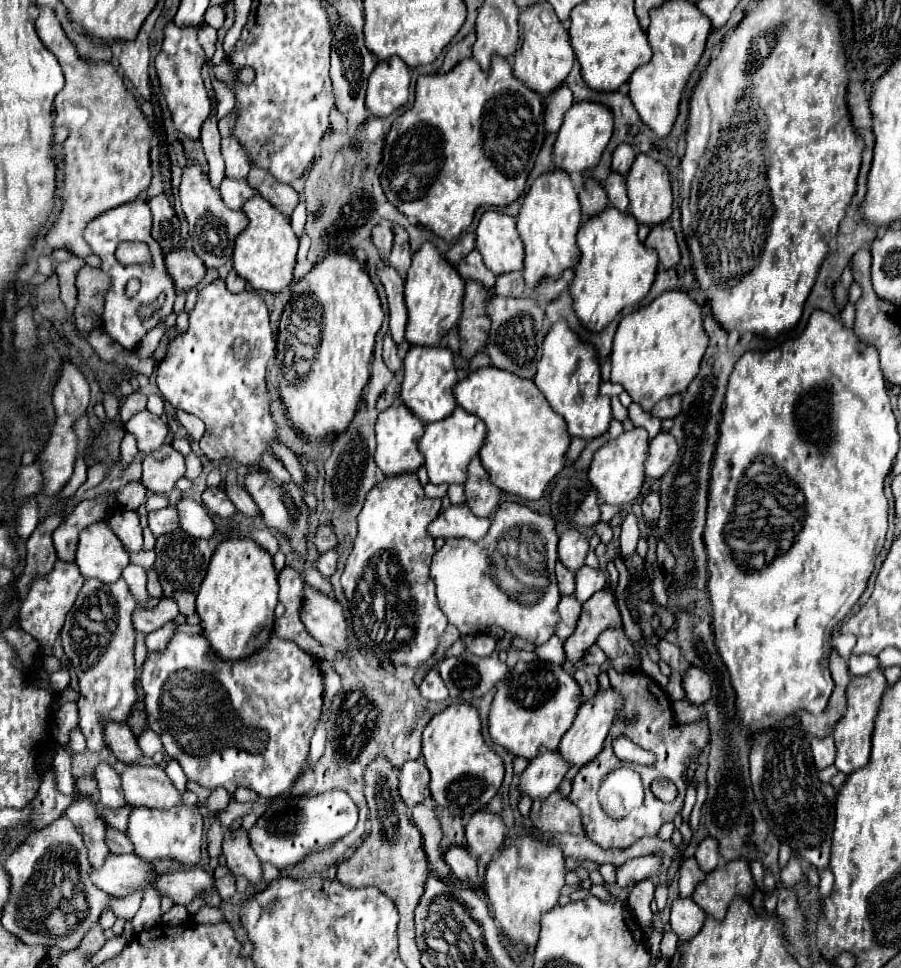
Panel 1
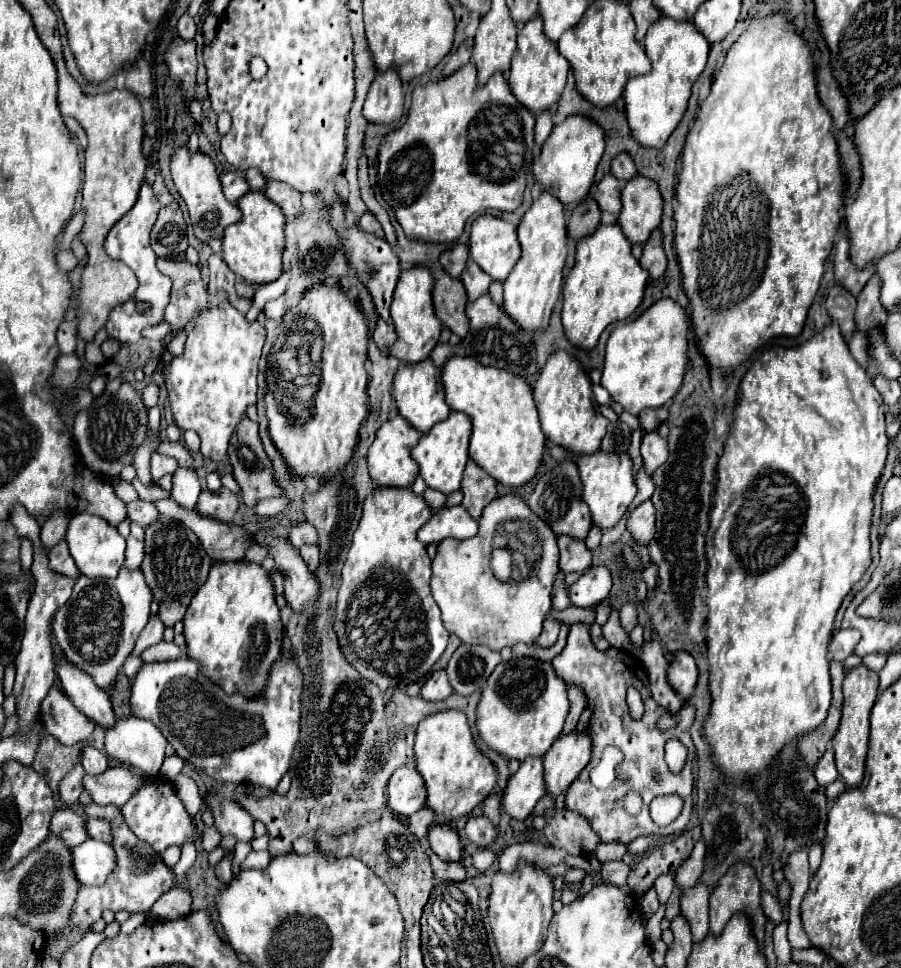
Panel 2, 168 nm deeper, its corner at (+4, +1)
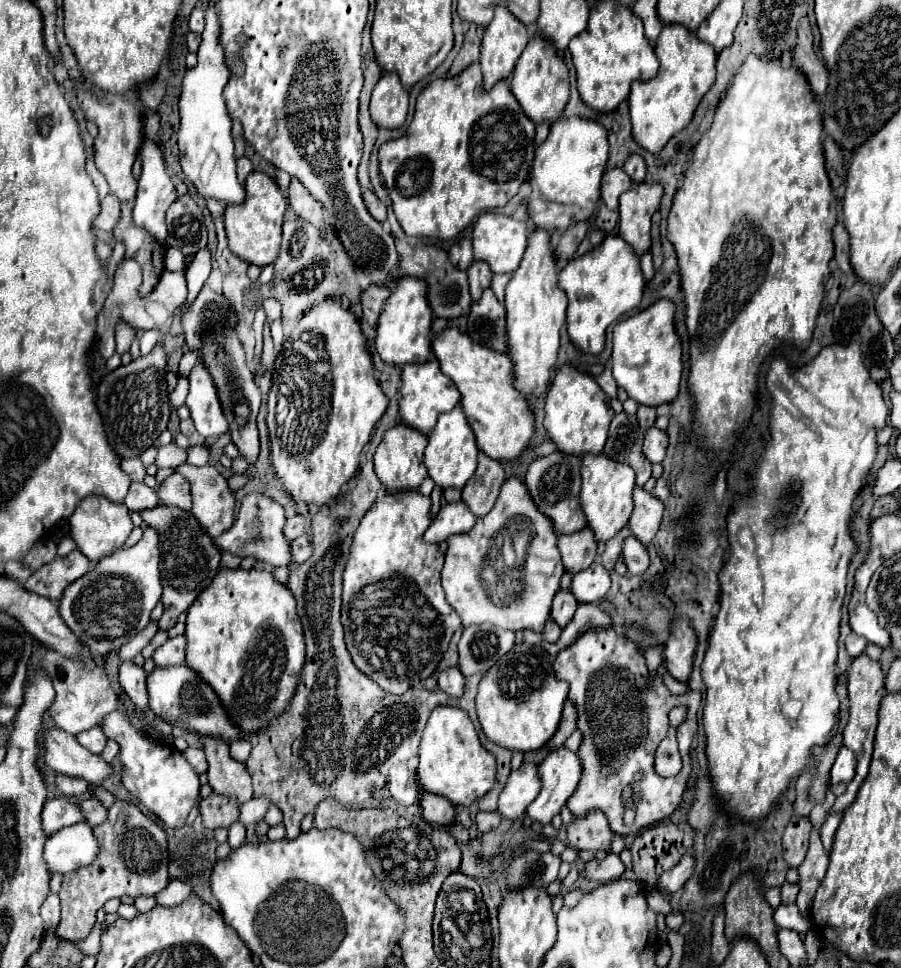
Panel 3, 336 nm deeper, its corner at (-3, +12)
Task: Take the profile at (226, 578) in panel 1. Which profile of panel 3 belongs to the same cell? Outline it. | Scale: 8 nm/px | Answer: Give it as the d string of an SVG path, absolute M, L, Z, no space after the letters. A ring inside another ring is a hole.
M221 568L215 580L195 600L187 612L185 664L195 670L223 700L231 722L245 732L263 732L289 706L305 666L305 642L301 620L295 610L291 590L277 582L267 570L227 570Z

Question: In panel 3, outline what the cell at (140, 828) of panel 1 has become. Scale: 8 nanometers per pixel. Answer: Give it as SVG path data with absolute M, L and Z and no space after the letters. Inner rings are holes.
M115 710L107 714L101 722L101 728L107 738L117 740L121 746L119 758L123 764L121 770L121 782L127 790L133 792L133 796L149 810L153 812L167 828L181 828L189 816L189 810L195 806L199 796L199 774L195 768L187 762L185 754L173 748L171 744L159 742L153 736L141 734L131 724L129 716L121 710Z

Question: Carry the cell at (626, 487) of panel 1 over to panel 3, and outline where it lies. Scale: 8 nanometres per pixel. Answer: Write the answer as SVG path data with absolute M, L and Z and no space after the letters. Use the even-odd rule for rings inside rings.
M585 454L581 458L581 478L583 484L579 504L585 512L587 526L595 532L597 542L607 542L629 522L629 516L633 512L631 492L635 488L635 472L629 464L615 462L605 454Z

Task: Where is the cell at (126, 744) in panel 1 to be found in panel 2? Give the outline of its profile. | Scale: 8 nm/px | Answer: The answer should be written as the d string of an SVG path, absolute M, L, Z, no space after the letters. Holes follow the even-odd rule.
M66 659L56 661L56 673L62 681L66 695L76 705L76 709L88 715L88 719L92 719L102 729L108 729L112 727L112 723L116 723L110 697L100 687L96 687L86 673L76 669Z

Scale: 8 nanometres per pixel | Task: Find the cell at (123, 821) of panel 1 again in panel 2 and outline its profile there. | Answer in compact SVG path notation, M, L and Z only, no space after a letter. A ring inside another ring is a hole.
M90 803L84 807L84 813L86 813L86 817L102 817L102 819L110 821L110 825L114 829L112 847L116 851L118 863L116 863L114 873L108 877L108 881L102 887L82 887L80 889L68 927L80 925L82 929L88 929L88 927L92 927L92 923L96 923L100 919L100 913L104 909L112 909L112 911L126 909L130 913L132 911L148 911L164 893L168 893L174 887L174 879L176 879L174 871L168 869L162 863L160 855L156 855L146 843L138 841L132 831L128 833L128 825L124 823L118 807L112 807L112 805L100 807L96 803Z

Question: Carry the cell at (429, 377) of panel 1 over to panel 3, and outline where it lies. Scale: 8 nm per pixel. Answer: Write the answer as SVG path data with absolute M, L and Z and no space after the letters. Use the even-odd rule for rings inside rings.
M435 358L423 362L423 364L407 364L403 366L403 374L401 374L401 400L399 400L399 414L405 426L415 428L423 434L429 434L431 428L437 424L437 416L441 412L449 412L459 404L461 394L457 392L455 384L451 382L451 378L447 378L441 368L439 362Z

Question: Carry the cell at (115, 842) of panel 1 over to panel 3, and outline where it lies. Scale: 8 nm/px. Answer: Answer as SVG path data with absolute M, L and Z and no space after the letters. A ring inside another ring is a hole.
M89 796L89 798L83 800L83 802L79 802L79 808L81 808L81 812L85 814L85 822L91 824L91 826L101 824L101 822L105 822L105 818L107 818L107 808L105 808L97 798L93 798L93 796Z

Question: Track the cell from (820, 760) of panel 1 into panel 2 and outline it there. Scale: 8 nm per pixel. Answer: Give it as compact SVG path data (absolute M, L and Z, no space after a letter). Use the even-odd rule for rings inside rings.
M828 747L828 751L820 757L820 763L816 763L814 775L816 775L818 785L822 785L822 787L832 783L838 777L838 771L836 771L836 765L834 765L834 751L832 751L832 747Z

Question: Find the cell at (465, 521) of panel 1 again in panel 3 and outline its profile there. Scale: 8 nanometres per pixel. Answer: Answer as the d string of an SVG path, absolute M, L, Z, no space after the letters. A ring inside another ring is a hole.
M463 502L447 504L439 510L437 518L427 528L423 540L427 544L439 544L453 534L465 534L475 526L475 520L477 518L471 514L471 510Z

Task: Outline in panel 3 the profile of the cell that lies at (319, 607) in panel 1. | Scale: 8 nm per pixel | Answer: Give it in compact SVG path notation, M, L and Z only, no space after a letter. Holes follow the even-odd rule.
M253 492L253 494L243 496L241 506L239 506L239 514L237 514L233 526L225 534L215 538L215 546L219 550L231 552L239 558L251 556L259 562L267 562L273 566L289 566L291 564L291 546L283 534L283 526L285 526L283 506L265 494Z

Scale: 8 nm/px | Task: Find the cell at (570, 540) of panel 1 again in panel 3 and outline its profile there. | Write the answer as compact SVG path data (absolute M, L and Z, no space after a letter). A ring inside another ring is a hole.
M583 528L579 532L559 536L557 546L563 556L565 572L577 574L577 572L589 568L595 560L597 542L595 542L595 534L591 532L591 528Z

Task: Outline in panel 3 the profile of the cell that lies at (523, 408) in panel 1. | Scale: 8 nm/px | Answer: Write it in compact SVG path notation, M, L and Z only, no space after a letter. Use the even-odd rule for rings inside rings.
M445 328L441 334L433 336L431 350L441 364L441 370L461 392L461 408L475 434L477 448L493 460L517 458L535 434L535 416L529 410L525 396L513 386L511 358L505 352L475 344L457 328Z

